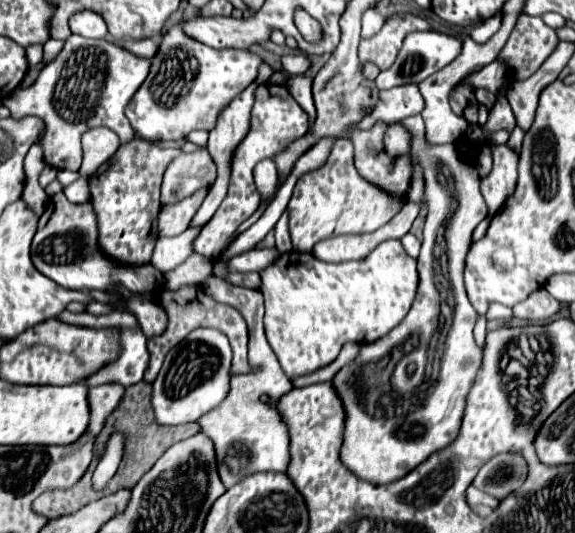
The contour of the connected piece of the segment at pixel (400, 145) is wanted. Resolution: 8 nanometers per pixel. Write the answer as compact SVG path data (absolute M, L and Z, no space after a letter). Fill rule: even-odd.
M393 123L387 133L385 133L385 151L387 155L409 155L409 141L411 137L407 135L407 129L401 123Z

